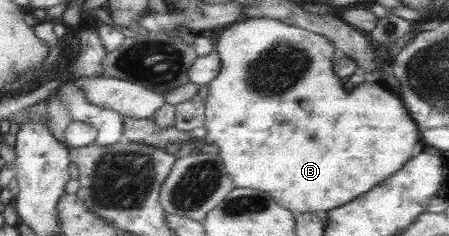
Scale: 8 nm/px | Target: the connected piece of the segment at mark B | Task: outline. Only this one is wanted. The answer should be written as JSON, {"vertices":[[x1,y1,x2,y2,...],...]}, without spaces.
{"vertices":[[242,18,224,28,215,42,214,51,219,58,220,70,217,76,208,82,207,97,203,100,204,123,202,127,207,130,204,138,207,143,217,146,224,170,234,188,250,188,250,190,264,192,281,208,287,209,294,215,329,211,353,200,356,196,362,195,371,187,397,172,413,156,411,154,413,144,420,142,417,125,401,102,400,95,390,90,384,82,367,80,351,88,351,91,345,91,343,88,344,80,333,74,332,56,334,56,335,50,330,40,324,36,319,36,319,34,295,25,283,24,283,21,271,18]]}

